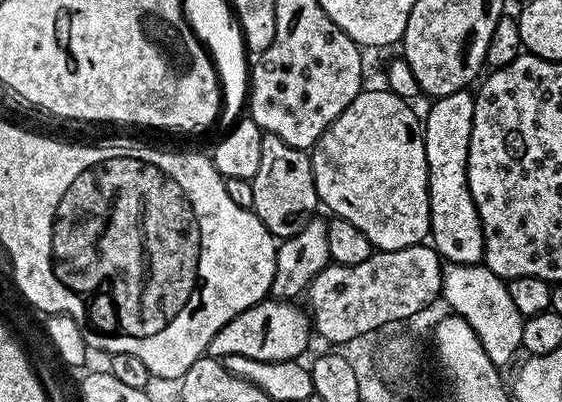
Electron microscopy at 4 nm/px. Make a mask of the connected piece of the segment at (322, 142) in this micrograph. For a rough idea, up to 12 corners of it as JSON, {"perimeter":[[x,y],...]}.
{"perimeter":[[361,90],[311,148],[316,192],[373,248],[432,229],[422,119]]}

